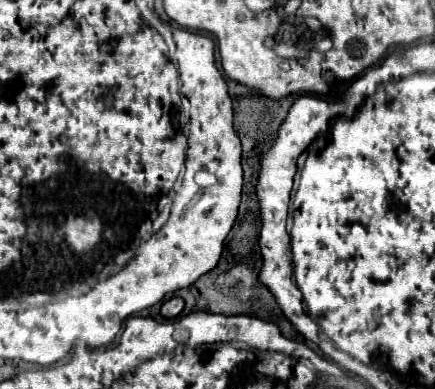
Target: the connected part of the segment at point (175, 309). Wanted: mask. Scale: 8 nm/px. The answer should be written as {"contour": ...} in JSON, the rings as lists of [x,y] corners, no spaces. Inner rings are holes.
{"contour":[[[172,297],[172,299],[168,299],[168,301],[162,304],[160,313],[162,313],[164,317],[168,317],[168,319],[174,319],[174,317],[180,315],[182,309],[184,309],[184,301],[182,301],[180,297]]]}

